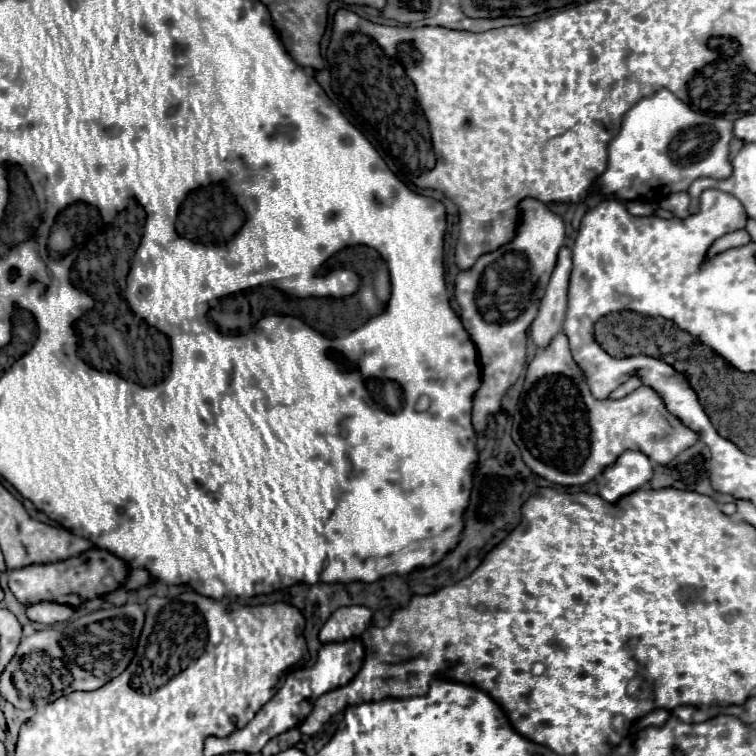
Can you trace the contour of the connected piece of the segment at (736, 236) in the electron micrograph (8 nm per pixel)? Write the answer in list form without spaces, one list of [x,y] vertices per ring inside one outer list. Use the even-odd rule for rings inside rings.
[[[745,229],[733,231],[733,233],[721,237],[717,243],[713,243],[713,247],[709,249],[707,255],[711,257],[711,255],[717,255],[717,253],[721,253],[721,251],[725,251],[725,249],[731,249],[731,247],[743,247],[743,245],[749,243],[749,241],[751,241],[751,239],[749,239],[749,233],[747,233]]]

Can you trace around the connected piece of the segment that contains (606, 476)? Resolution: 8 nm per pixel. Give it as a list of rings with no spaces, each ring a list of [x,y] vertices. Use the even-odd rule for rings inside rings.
[[[625,451],[615,465],[607,467],[601,473],[601,481],[597,483],[597,495],[607,503],[617,503],[621,497],[643,489],[653,477],[653,467],[647,455],[641,451]]]

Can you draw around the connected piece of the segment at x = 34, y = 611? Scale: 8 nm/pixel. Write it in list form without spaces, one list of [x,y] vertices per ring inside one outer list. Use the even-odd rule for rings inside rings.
[[[35,603],[35,605],[27,607],[27,617],[31,621],[43,623],[43,625],[67,621],[67,619],[71,619],[73,613],[75,613],[75,609],[71,609],[67,605],[59,605],[59,603]]]

